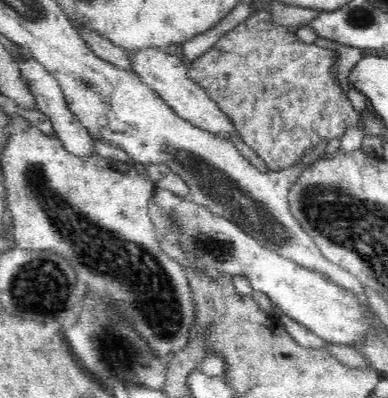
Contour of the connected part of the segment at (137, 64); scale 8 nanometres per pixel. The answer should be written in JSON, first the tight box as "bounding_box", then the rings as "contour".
{"bounding_box":[127,48,240,142],"contour":[[[144,48],[144,50],[128,50],[127,52],[134,72],[146,86],[156,91],[159,98],[172,107],[178,116],[206,132],[211,132],[214,136],[219,136],[222,140],[232,142],[230,138],[240,138],[240,133],[234,127],[232,119],[225,115],[218,104],[215,104],[214,100],[206,94],[206,91],[188,76],[188,68],[182,64],[179,57],[167,53],[166,49],[162,48]]]}

